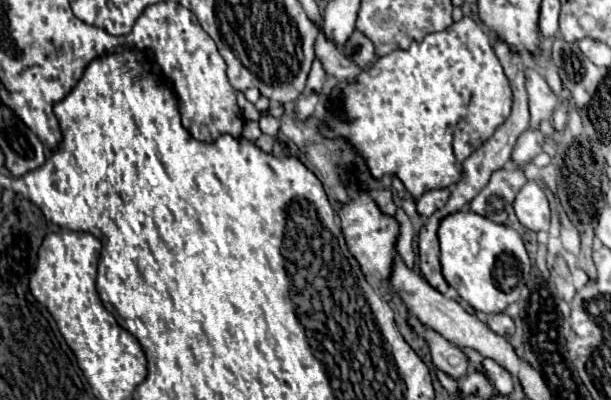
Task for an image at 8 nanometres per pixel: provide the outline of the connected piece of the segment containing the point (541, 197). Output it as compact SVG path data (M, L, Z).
M526 182L514 200L514 212L528 230L550 228L550 206L544 190L536 182Z

